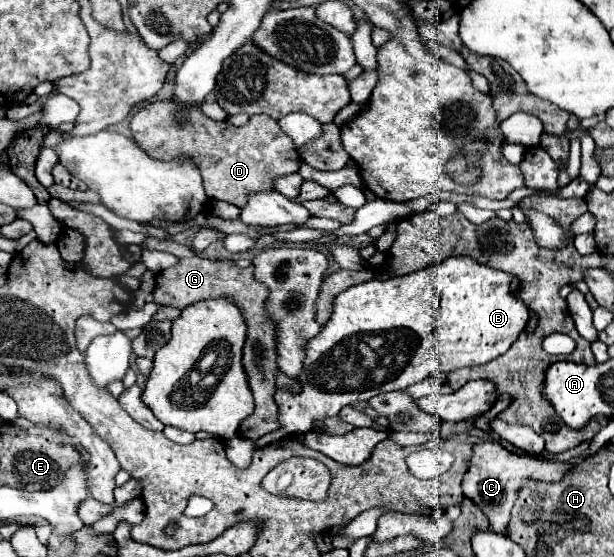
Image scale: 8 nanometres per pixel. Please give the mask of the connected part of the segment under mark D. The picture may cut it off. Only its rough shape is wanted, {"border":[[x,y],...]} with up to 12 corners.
{"border":[[173,102],[129,122],[151,158],[187,156],[213,200],[299,170],[293,140],[267,114],[245,126],[201,110],[173,122]]}

